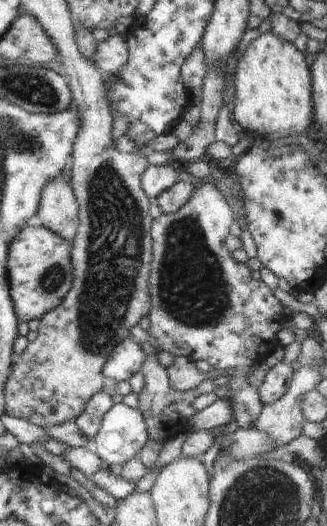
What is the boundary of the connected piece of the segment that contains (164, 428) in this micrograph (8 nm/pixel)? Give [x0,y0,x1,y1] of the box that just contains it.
[138,355,200,445]

